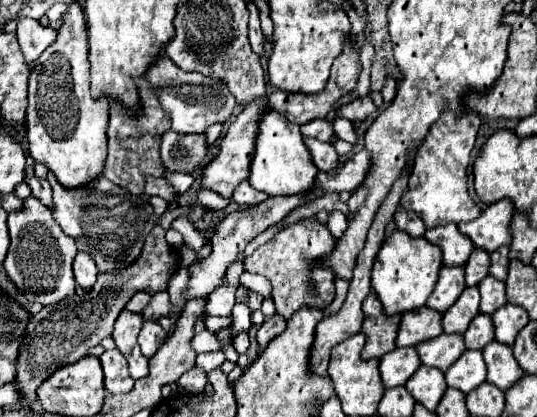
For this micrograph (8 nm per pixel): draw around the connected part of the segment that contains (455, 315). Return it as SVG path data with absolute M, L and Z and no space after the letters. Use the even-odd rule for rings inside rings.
M466 288L462 292L462 296L454 302L454 306L450 310L444 312L444 320L442 320L442 328L446 334L464 334L468 324L472 322L472 318L478 314L478 306L480 306L480 296L478 296L478 288Z

